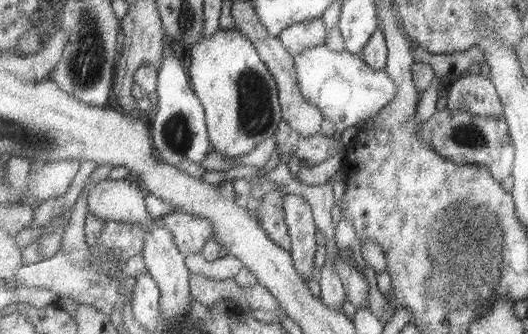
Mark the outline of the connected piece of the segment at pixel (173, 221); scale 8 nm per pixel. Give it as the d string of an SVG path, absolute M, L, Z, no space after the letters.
M173 211L164 214L160 221L170 229L182 253L201 252L210 239L216 239L214 223L210 219Z

